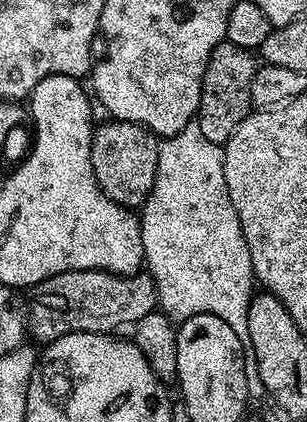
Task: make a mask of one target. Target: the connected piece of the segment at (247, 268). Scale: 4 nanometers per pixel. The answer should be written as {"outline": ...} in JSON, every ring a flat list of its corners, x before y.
{"outline":[[194,121,184,131,159,144,157,175,140,211,143,213,142,217,140,215,142,254,147,272,157,285,161,312,176,323,198,314,216,315,228,323,242,345,248,347,251,343,248,338,248,307,254,294,254,268,239,216,228,195,223,151,223,146,205,138]]}

